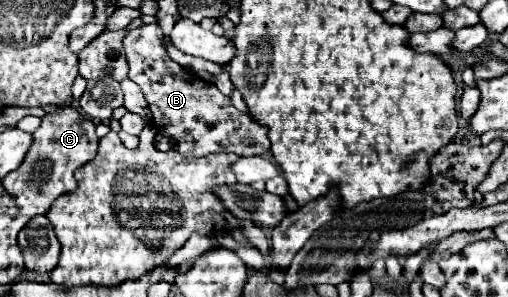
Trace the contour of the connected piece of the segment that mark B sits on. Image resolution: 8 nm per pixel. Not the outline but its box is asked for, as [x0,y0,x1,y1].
[123,24,269,158]

